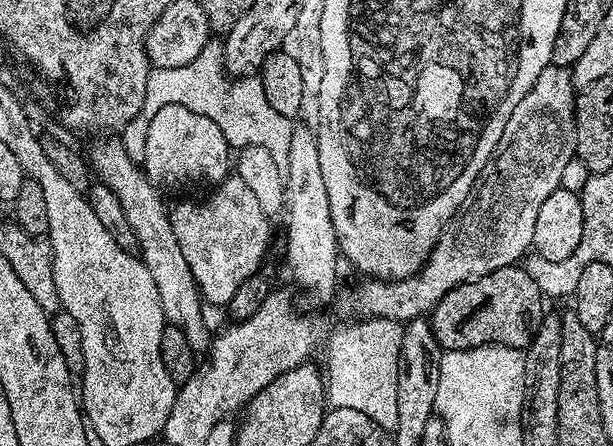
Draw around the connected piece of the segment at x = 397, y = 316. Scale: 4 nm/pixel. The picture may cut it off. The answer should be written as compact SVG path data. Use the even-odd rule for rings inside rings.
M568 67L544 68L533 88L525 92L521 104L513 110L513 116L509 116L501 140L497 140L469 196L444 225L443 235L431 250L427 263L407 278L363 280L355 290L355 306L360 315L400 324L430 315L433 307L453 288L497 268L516 265L532 249L537 211L547 197L564 185L563 173L571 158L573 162L576 157L576 97Z

